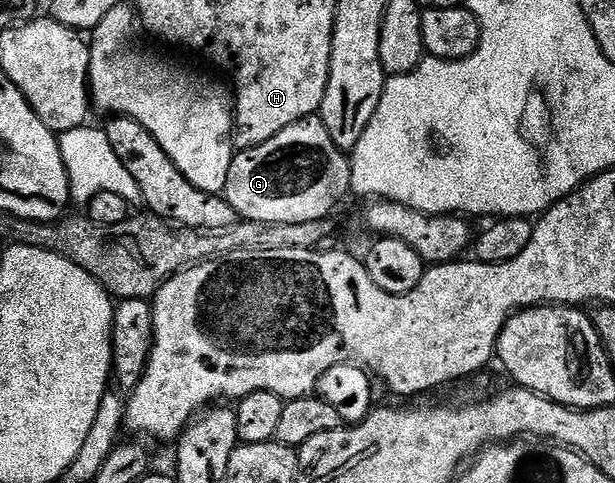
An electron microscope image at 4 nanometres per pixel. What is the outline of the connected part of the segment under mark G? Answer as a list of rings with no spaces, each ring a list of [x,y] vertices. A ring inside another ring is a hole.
[[[312,116],[284,127],[260,147],[235,152],[224,196],[244,221],[312,223],[327,220],[350,192],[350,158],[332,143],[328,127]]]

